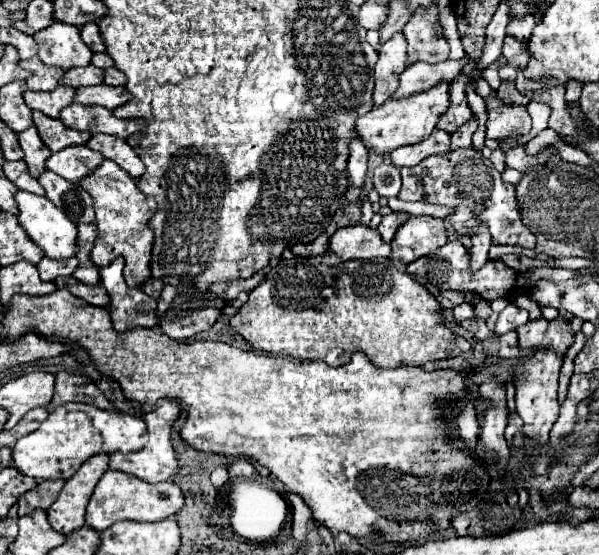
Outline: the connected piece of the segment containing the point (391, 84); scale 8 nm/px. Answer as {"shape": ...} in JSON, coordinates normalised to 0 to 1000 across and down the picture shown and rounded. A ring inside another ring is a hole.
{"shape":[[[663,58],[653,65],[633,90],[633,108],[626,115],[626,162],[623,162],[623,184],[633,191],[649,177],[656,159],[663,159],[663,137],[679,119],[679,76],[673,58]]]}

